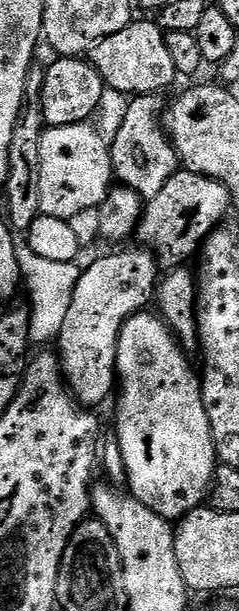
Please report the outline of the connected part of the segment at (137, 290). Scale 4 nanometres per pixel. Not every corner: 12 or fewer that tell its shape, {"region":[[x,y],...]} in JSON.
{"region":[[145,247],[85,265],[56,351],[79,404],[113,397],[124,322],[155,299]]}

